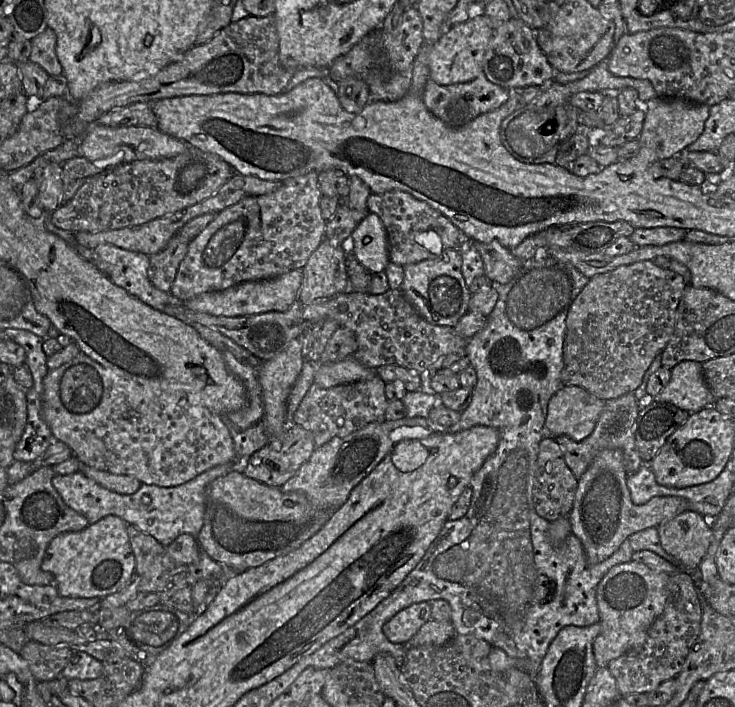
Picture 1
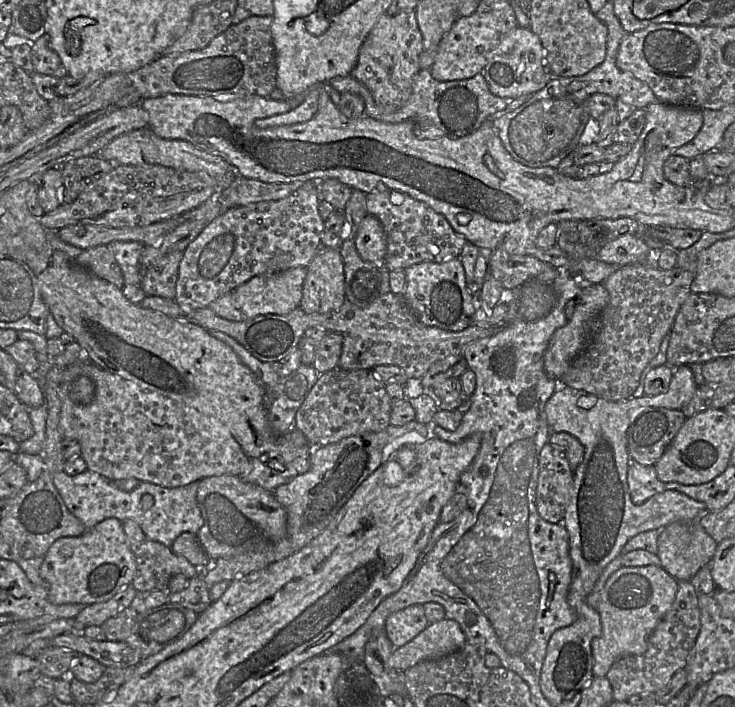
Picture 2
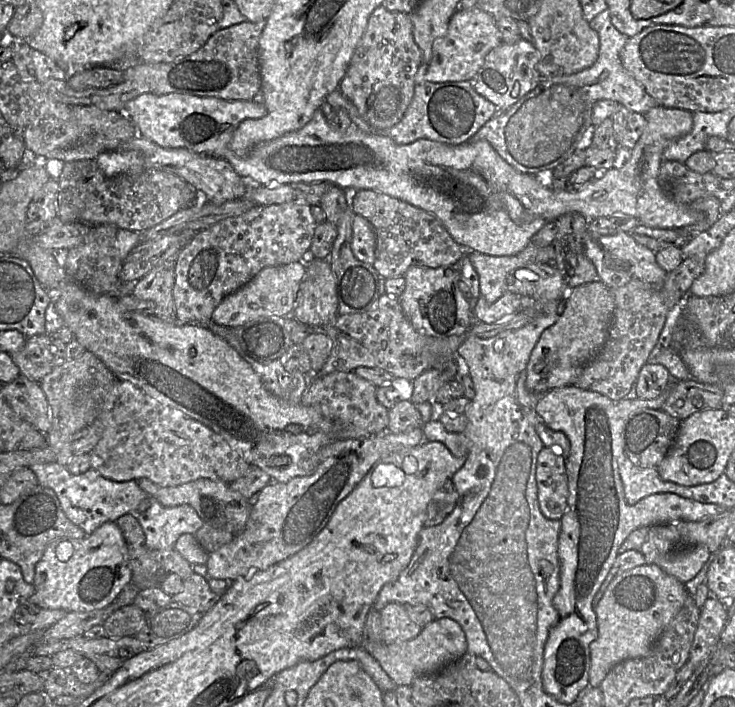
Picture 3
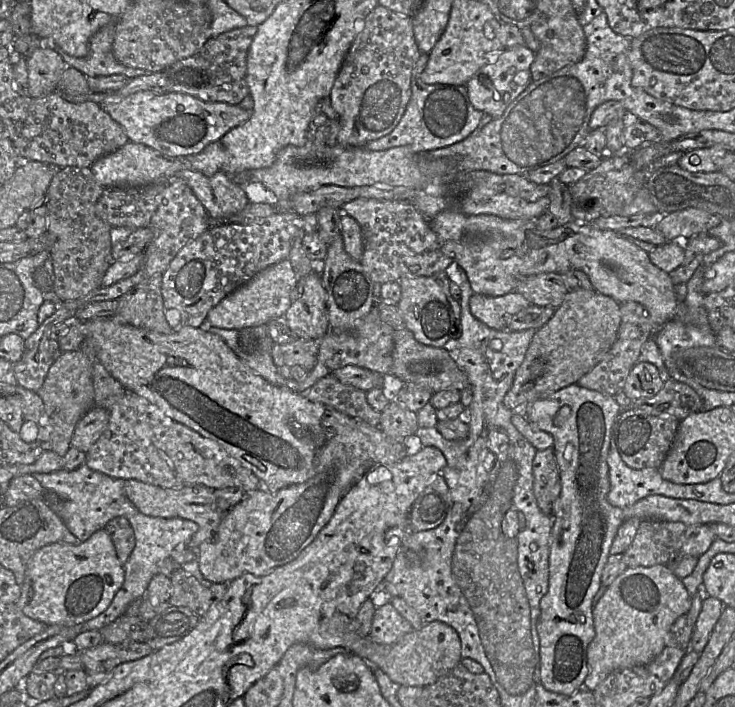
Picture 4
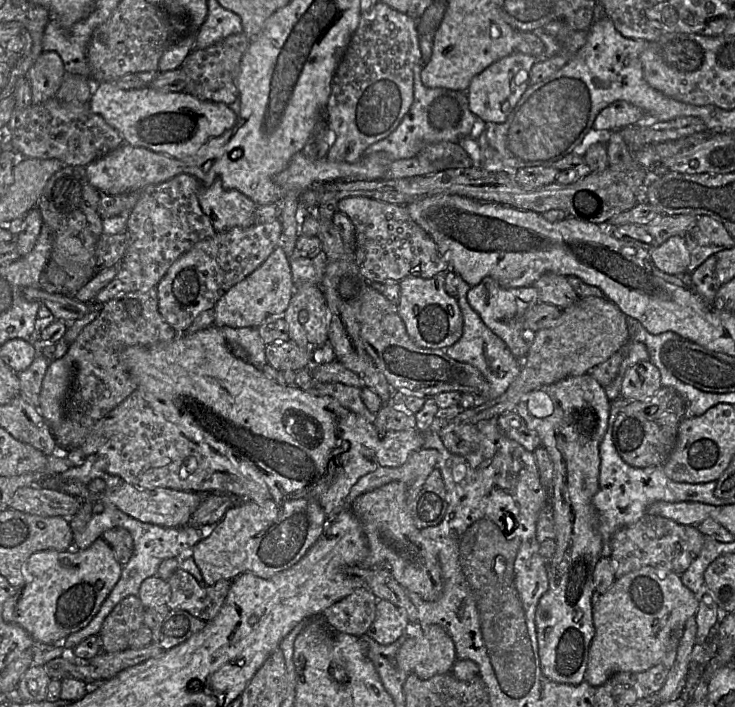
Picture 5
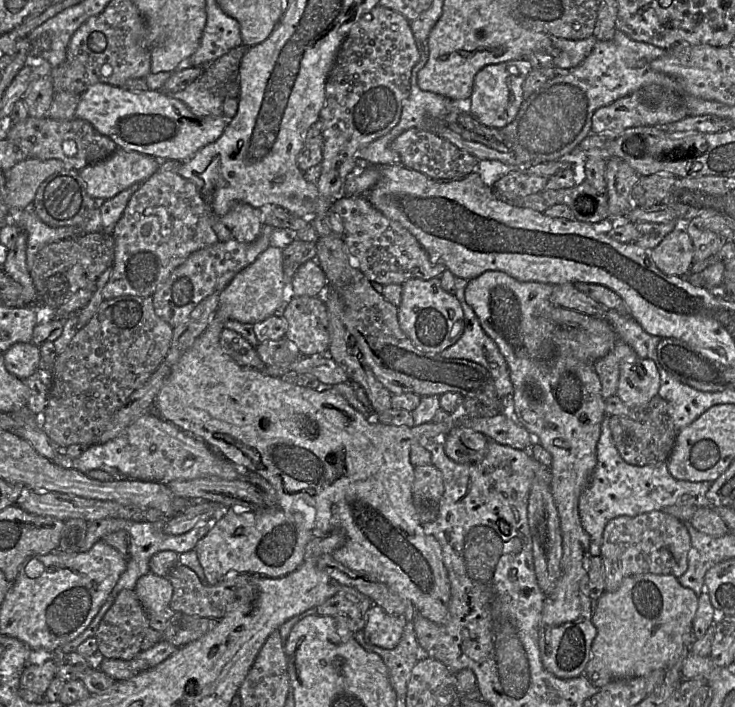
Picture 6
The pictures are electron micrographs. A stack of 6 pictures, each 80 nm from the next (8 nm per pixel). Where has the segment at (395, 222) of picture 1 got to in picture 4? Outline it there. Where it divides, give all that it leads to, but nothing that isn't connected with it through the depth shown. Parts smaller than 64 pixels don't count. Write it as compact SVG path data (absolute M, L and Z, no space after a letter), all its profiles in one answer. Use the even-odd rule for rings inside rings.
M356 198L344 203L341 210L353 217L361 227L364 250L360 264L375 283L399 281L403 277L432 276L445 271L453 262L453 259L442 252L440 239L431 228L429 220L412 204L374 198Z

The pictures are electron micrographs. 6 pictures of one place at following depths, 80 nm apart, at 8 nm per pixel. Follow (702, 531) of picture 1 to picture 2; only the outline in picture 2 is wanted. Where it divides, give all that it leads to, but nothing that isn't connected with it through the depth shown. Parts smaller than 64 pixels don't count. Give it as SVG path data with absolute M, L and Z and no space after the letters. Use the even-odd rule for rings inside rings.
M698 520L674 522L659 531L657 556L660 566L677 581L690 581L698 571L709 565L717 548L715 540Z

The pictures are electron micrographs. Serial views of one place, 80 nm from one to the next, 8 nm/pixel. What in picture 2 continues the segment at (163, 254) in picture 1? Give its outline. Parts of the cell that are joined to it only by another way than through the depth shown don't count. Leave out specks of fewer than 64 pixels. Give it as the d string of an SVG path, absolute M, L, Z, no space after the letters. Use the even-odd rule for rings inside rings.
M184 251L172 252L144 270L140 286L147 296L175 299L179 265Z

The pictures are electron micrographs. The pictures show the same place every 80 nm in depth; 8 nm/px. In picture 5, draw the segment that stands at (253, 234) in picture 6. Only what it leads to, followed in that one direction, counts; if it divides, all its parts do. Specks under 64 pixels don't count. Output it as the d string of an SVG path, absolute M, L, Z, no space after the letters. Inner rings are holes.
M220 178L205 188L199 184L198 199L216 232L255 224L257 205L238 190L226 190Z

